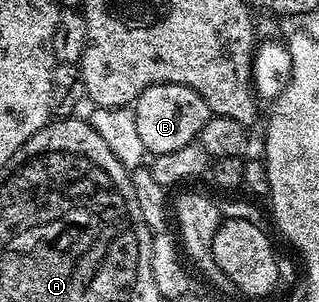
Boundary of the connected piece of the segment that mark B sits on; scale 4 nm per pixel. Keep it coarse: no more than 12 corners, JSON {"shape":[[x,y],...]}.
{"shape":[[149,86],[133,107],[156,156],[192,143],[213,115],[199,92]]}

